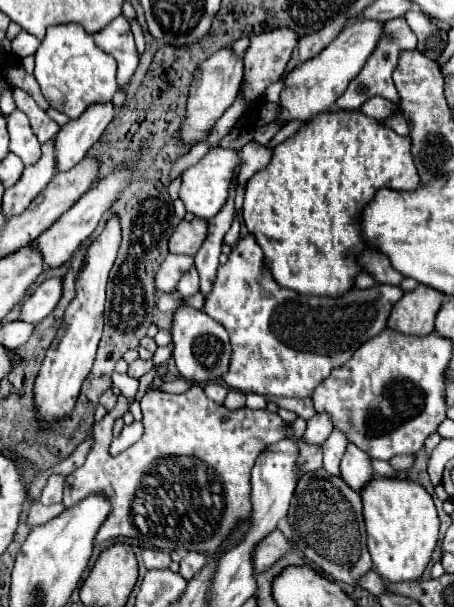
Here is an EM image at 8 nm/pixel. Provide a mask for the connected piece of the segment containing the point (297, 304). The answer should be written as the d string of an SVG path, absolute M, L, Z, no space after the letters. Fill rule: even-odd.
M247 235L233 247L227 263L219 267L203 311L229 331L233 355L231 369L223 379L231 389L305 399L333 369L347 363L365 341L385 329L387 317L401 297L403 289L395 285L351 289L339 299L303 297L283 289L267 273L259 245Z

